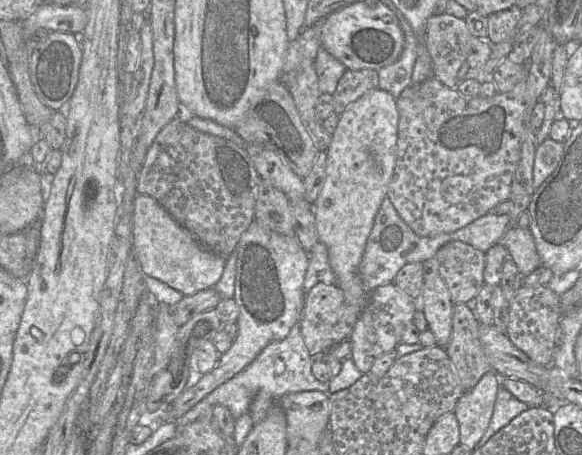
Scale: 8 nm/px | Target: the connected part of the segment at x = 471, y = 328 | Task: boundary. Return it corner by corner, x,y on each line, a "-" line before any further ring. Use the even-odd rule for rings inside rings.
454,304
452,334
445,350
465,391
473,389
486,373
493,371
479,340
479,327
478,318
466,304

